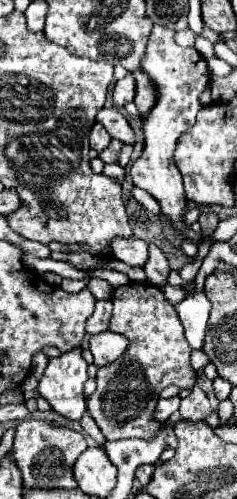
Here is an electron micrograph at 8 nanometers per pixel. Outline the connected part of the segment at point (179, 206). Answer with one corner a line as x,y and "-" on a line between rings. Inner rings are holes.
153,26
149,34
141,68
155,84
157,100
143,120
145,146
129,172
131,172
133,184
147,190
161,204
161,212
175,224
175,230
181,232
187,198
183,192
181,172
177,172
175,168
173,152
175,152
177,140
195,124
195,116
203,108
199,96
209,88
211,74
205,58
195,48
179,46
175,42
175,32
161,26

